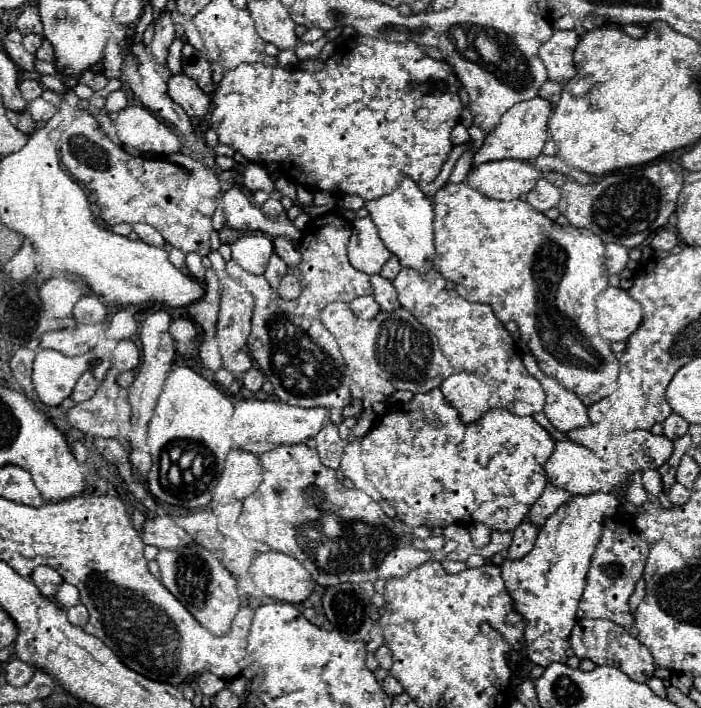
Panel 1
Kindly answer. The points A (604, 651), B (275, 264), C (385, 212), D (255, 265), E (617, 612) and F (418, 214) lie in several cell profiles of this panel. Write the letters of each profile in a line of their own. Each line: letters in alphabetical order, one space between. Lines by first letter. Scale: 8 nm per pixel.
A
B
C F
D
E

